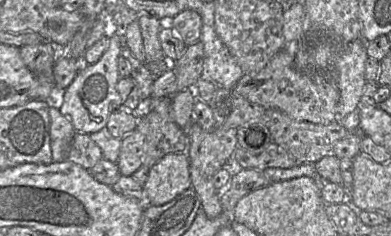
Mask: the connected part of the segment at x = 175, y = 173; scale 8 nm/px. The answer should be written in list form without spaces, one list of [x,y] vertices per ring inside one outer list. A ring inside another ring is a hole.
[[[171,153],[161,158],[149,170],[149,177],[143,185],[146,204],[163,205],[191,187],[190,162],[187,153]]]

